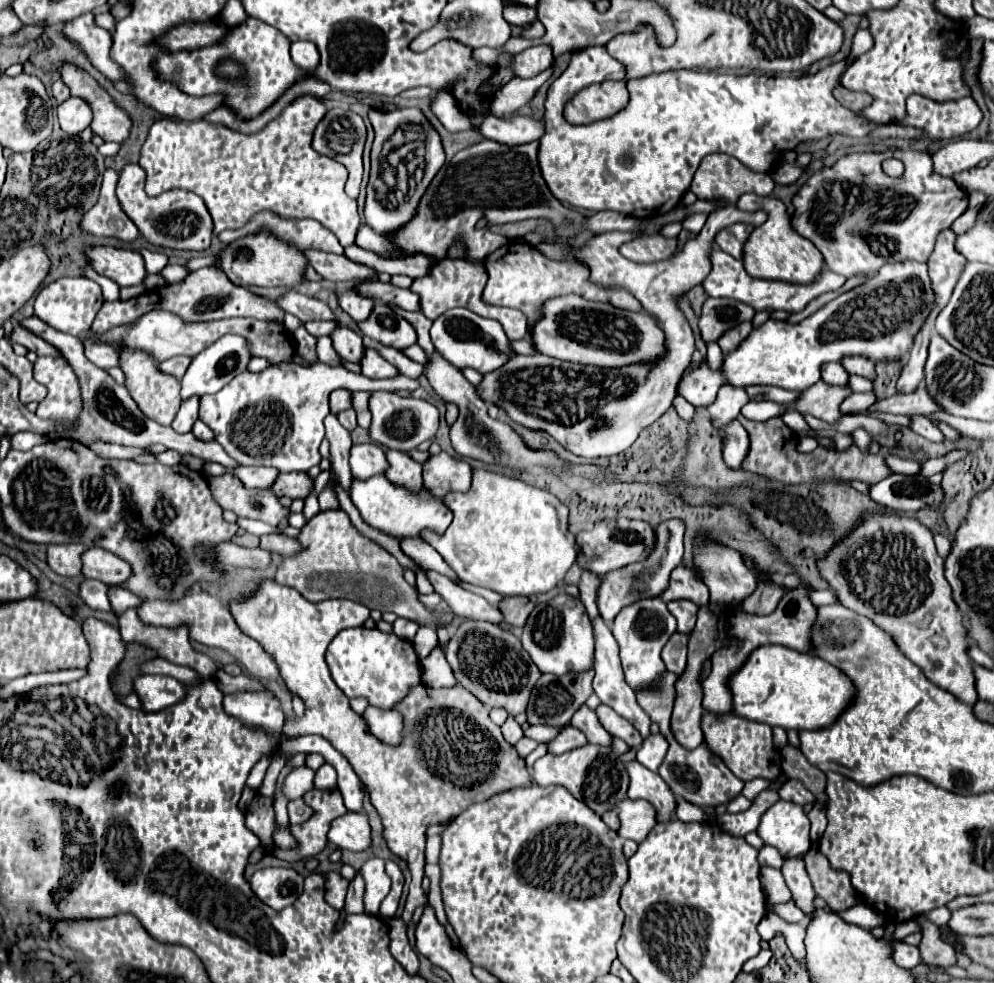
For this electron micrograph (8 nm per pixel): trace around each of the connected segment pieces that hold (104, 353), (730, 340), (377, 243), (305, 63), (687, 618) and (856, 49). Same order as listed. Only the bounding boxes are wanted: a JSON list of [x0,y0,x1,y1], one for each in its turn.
[[84,345,120,371],[718,323,752,355],[356,225,406,259],[290,41,318,71],[668,601,698,633],[850,29,872,59]]

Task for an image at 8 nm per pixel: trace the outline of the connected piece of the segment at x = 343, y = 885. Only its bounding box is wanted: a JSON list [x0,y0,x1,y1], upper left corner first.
[328,873,348,909]

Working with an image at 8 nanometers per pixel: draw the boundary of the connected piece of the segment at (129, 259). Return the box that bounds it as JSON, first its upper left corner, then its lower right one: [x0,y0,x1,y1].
[86,247,146,287]

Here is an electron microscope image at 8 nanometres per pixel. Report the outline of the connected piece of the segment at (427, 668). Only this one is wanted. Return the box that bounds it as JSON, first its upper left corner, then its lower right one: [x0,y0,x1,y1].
[422,643,456,687]

